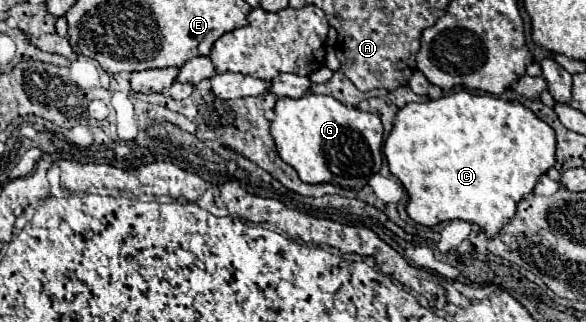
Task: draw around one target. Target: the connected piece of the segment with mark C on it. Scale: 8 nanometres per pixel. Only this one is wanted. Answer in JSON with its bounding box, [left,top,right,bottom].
[384,91,554,239]

